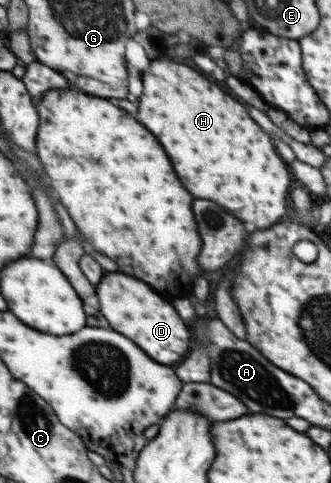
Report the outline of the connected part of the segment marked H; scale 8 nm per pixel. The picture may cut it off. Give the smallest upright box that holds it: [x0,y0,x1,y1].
[138,58,291,230]

